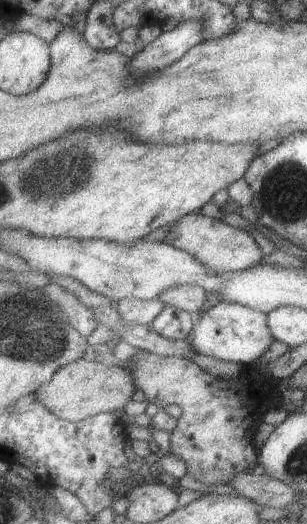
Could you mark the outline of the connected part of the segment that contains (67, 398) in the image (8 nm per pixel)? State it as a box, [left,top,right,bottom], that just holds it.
[35,359,137,422]

